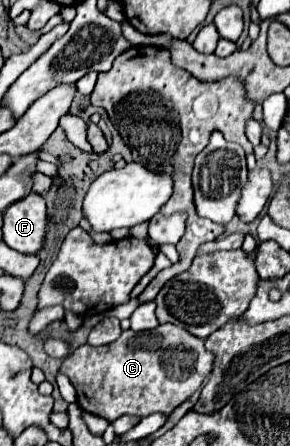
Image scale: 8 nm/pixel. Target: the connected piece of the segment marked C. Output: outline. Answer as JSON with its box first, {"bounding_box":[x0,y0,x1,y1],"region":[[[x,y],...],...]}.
{"bounding_box":[60,318,214,422],"region":[[[104,318],[92,328],[88,344],[76,348],[60,366],[60,372],[66,374],[76,388],[76,402],[84,412],[106,418],[108,422],[114,422],[124,414],[144,418],[162,412],[170,416],[212,372],[214,354],[204,348],[204,340],[188,334],[180,326],[164,324],[146,332],[120,332],[118,318]]]}

